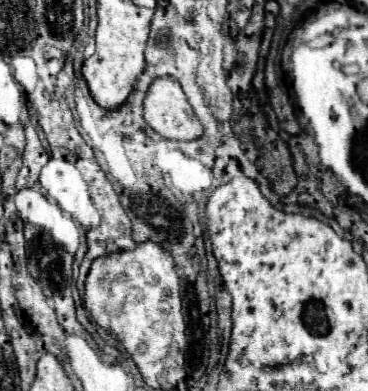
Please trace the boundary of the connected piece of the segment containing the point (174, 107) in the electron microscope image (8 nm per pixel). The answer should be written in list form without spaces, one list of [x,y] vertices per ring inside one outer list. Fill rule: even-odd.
[[[160,77],[150,85],[144,99],[144,121],[172,141],[194,141],[204,133],[184,91],[172,77]]]

